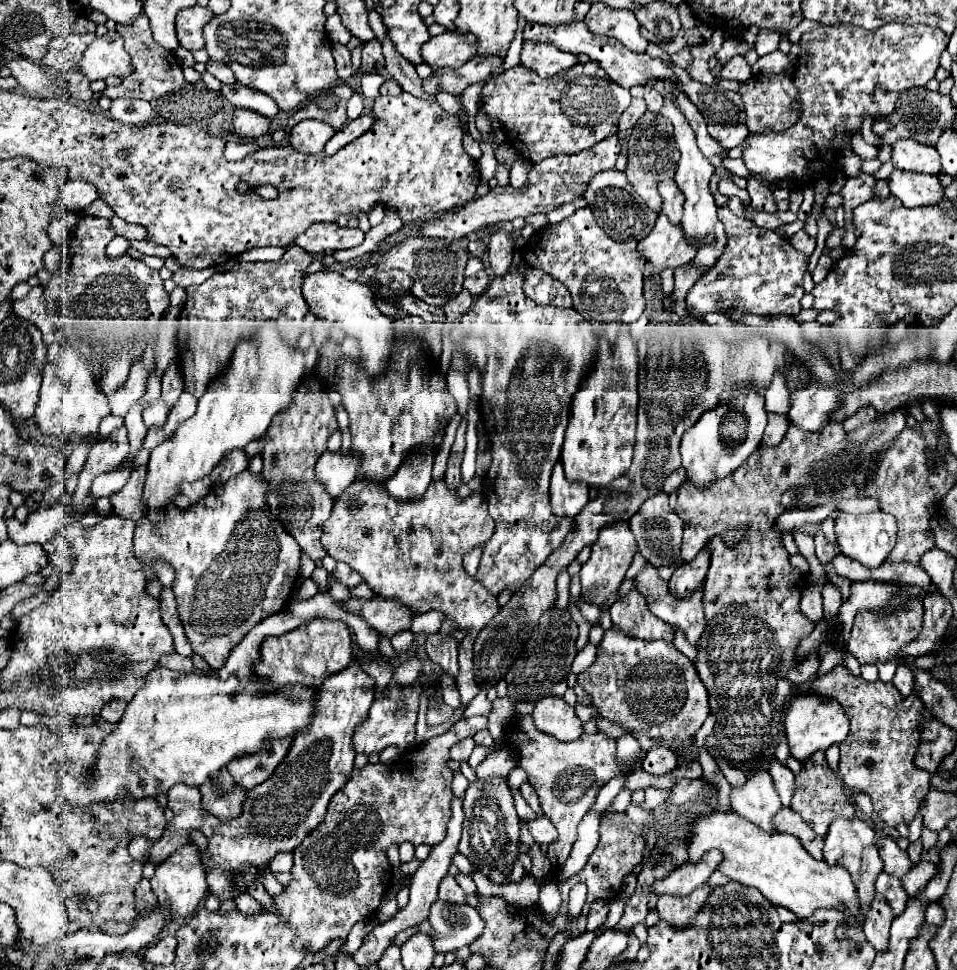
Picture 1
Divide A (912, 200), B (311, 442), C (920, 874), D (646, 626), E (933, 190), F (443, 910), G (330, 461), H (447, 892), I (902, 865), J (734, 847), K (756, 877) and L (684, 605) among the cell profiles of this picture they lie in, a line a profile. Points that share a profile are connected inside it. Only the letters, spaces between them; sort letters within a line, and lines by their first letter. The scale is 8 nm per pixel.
A E
B
C
D
F
G
H
I
J K
L

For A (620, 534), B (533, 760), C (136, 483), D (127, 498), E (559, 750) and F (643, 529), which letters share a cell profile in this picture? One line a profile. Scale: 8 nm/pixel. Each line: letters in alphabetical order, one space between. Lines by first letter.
A
B E
C D
F

